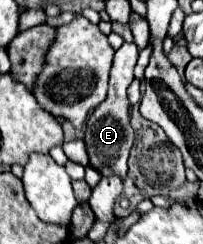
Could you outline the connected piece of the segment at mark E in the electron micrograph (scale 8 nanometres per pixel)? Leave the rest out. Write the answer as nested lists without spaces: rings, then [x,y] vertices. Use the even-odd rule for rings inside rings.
[[[123,43],[119,51],[115,51],[111,75],[109,75],[109,95],[107,99],[93,111],[93,115],[87,121],[87,131],[85,131],[85,145],[89,151],[91,165],[97,167],[103,175],[127,175],[127,157],[129,149],[133,145],[135,133],[129,125],[129,101],[127,101],[127,87],[133,81],[133,67],[137,59],[137,45],[135,43]]]

